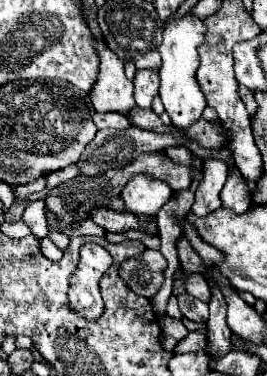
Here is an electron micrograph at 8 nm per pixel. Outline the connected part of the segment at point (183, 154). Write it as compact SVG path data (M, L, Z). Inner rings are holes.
M180 146L180 148L166 148L164 154L166 154L172 162L178 162L178 164L186 164L186 166L190 166L190 168L192 168L192 176L202 178L202 174L196 174L196 170L194 170L194 164L192 164L192 152L190 152L188 148L184 148L184 146Z

